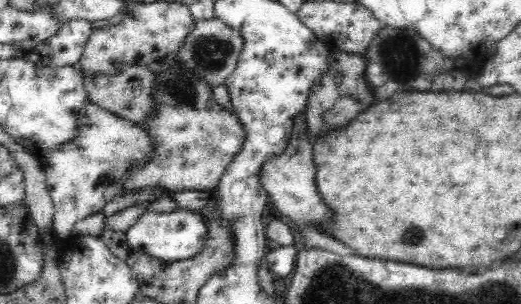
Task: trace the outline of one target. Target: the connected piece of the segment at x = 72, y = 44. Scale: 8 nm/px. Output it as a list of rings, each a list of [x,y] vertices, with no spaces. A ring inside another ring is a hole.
[[[70,19],[69,23],[62,25],[57,35],[49,37],[46,42],[33,47],[39,53],[39,64],[45,67],[77,67],[84,44],[94,30],[92,22],[81,19]]]

